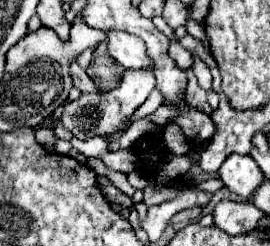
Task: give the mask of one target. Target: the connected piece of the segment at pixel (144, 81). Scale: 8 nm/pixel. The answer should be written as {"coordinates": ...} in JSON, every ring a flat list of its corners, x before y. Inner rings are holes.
{"coordinates":[[126,71,120,85,116,89,110,89,106,93,80,93,76,101,62,103,62,115,60,123,64,129,68,129,76,139,90,139,90,137,108,137,118,131,122,131,126,121,134,115,134,111,146,101,150,95,150,89,154,87,154,75,150,71]]}

